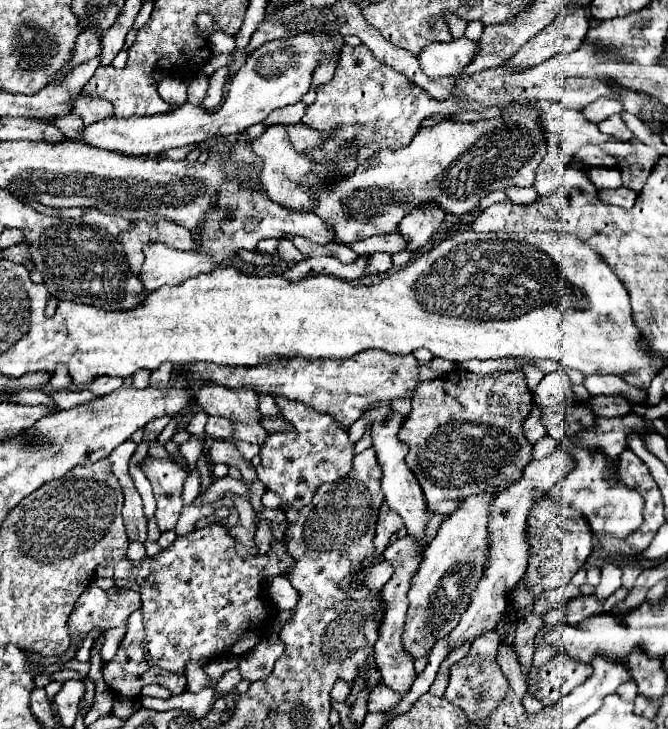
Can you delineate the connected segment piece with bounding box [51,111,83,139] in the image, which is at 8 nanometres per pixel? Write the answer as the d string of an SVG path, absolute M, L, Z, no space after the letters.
M71 111L71 113L63 115L63 117L55 117L55 119L51 119L51 123L55 123L65 135L69 135L73 139L75 139L75 135L79 135L77 131L83 127L83 119L75 111Z

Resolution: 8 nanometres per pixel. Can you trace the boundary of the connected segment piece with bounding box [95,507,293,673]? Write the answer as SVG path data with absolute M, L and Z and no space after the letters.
M263 507L263 509L261 509L261 515L257 515L257 519L259 519L259 517L269 519L271 529L273 529L273 543L271 543L271 545L273 545L275 549L273 549L269 555L257 555L257 557L241 559L241 557L237 557L237 553L235 553L235 539L227 535L227 527L221 527L221 525L207 525L207 527L203 527L203 529L195 529L195 531L191 531L191 533L187 533L187 535L177 537L167 549L163 549L163 551L157 553L155 557L145 557L145 559L141 559L141 561L131 561L129 557L119 559L119 561L117 561L117 559L107 559L107 561L103 561L103 563L95 569L95 577L131 579L131 581L137 581L142 587L142 592L140 592L140 594L142 599L143 621L145 621L145 639L147 639L145 657L147 657L149 663L153 663L153 665L157 665L157 667L161 667L161 669L173 671L173 673L183 673L183 667L185 667L187 661L197 661L197 663L205 665L207 659L213 659L213 657L217 657L217 655L237 655L237 657L239 657L239 655L243 655L243 653L247 653L247 651L251 651L251 649L255 647L255 643L257 643L259 637L263 635L265 625L267 625L267 621L269 621L269 617L271 617L271 609L267 607L267 603L265 603L265 599L263 599L263 595L261 595L263 581L265 581L267 575L283 575L285 569L293 565L293 561L291 561L291 557L287 555L285 547L281 547L283 533L285 533L285 529L287 529L287 523L285 523L285 519L283 519L283 511L279 511L279 509L265 509L265 507Z

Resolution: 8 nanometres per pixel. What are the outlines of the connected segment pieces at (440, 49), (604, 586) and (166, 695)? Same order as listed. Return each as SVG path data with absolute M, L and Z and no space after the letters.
M461 37L449 43L431 43L423 47L423 53L419 53L417 59L425 75L443 77L443 75L453 75L461 67L465 67L475 51L477 43L469 41L467 37Z
M605 559L601 565L601 583L595 589L597 599L607 599L615 593L615 589L621 587L621 567L613 559Z
M156 684L143 687L143 689L141 690L141 695L161 698L164 700L167 700L171 697L171 693L168 689L165 689L164 687Z

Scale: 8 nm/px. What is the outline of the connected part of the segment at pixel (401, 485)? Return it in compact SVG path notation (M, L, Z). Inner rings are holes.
M393 413L391 415L391 423L373 423L371 425L371 437L373 437L373 449L377 451L377 461L383 469L383 477L381 477L381 487L385 493L385 503L403 517L407 535L411 539L415 539L417 543L425 543L427 539L427 523L429 523L429 513L425 507L425 495L417 483L417 479L413 477L413 473L409 471L409 467L405 465L405 455L407 455L407 447L403 443L399 443L397 439L397 431L403 423L403 415Z

